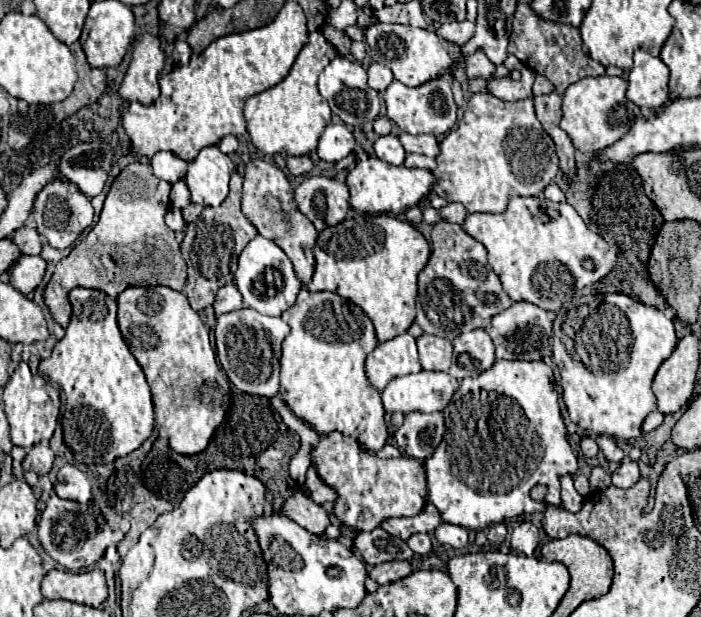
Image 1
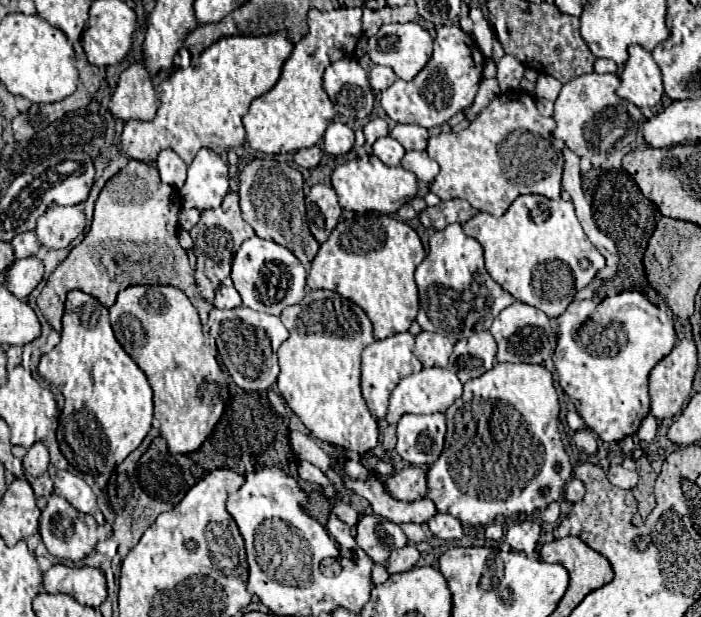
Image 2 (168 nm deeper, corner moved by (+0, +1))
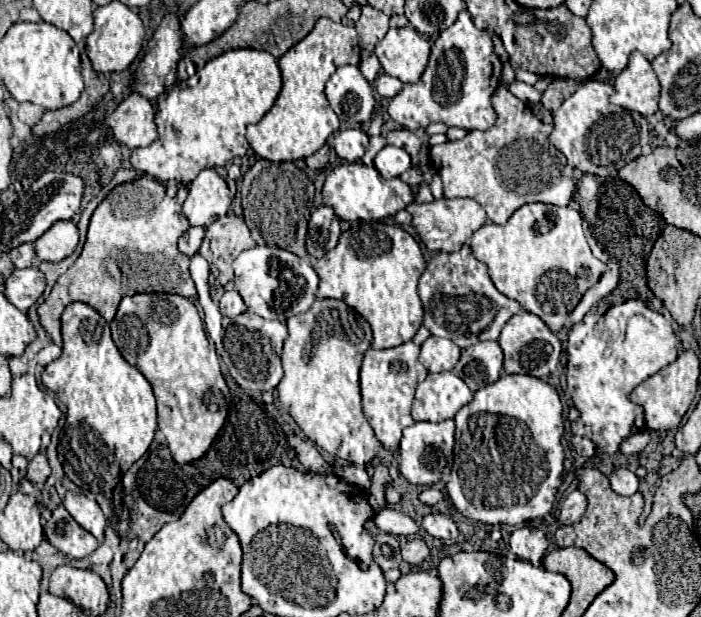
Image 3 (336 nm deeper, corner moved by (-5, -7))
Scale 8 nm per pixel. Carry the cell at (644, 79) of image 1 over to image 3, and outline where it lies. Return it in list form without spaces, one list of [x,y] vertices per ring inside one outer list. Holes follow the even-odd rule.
[[[640,52],[630,54],[630,62],[626,70],[616,76],[614,88],[616,94],[610,98],[612,104],[618,104],[630,112],[640,112],[642,116],[658,112],[660,82],[652,70],[652,64]]]

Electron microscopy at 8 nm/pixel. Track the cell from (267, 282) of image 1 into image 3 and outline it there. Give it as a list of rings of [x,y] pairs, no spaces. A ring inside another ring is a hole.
[[[256,246],[252,250],[244,250],[234,260],[234,274],[234,286],[248,310],[266,320],[286,322],[288,318],[306,312],[312,306],[318,290],[318,274],[310,262],[282,248]]]

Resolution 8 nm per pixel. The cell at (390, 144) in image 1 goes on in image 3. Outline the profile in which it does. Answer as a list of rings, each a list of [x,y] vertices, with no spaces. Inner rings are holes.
[[[384,146],[374,158],[374,166],[384,178],[396,178],[402,172],[406,172],[412,166],[412,162],[406,150],[396,146]]]

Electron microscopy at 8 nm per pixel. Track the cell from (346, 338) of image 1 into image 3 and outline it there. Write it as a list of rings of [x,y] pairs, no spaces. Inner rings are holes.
[[[316,298],[310,310],[288,318],[286,326],[288,326],[288,338],[282,350],[284,378],[280,380],[280,386],[276,386],[282,406],[304,430],[304,434],[326,452],[360,466],[372,462],[378,450],[382,448],[382,444],[374,436],[374,430],[368,424],[368,420],[364,418],[360,404],[360,364],[364,352],[370,348],[370,342],[366,338],[358,340],[358,336],[354,334],[348,306],[342,300]]]

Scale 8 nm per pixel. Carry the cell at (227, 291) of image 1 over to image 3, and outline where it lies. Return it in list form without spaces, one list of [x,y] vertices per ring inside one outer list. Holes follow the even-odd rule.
[[[230,290],[230,292],[224,292],[224,296],[220,298],[220,312],[228,318],[234,318],[234,316],[246,312],[246,304],[236,290]]]

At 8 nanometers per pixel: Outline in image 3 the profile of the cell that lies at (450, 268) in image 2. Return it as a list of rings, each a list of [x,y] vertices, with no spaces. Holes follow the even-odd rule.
[[[464,244],[460,252],[438,252],[428,262],[418,282],[418,294],[424,304],[424,326],[430,334],[448,338],[462,350],[480,340],[498,340],[502,326],[522,310],[516,300],[496,290],[486,264],[472,256],[468,244]]]

